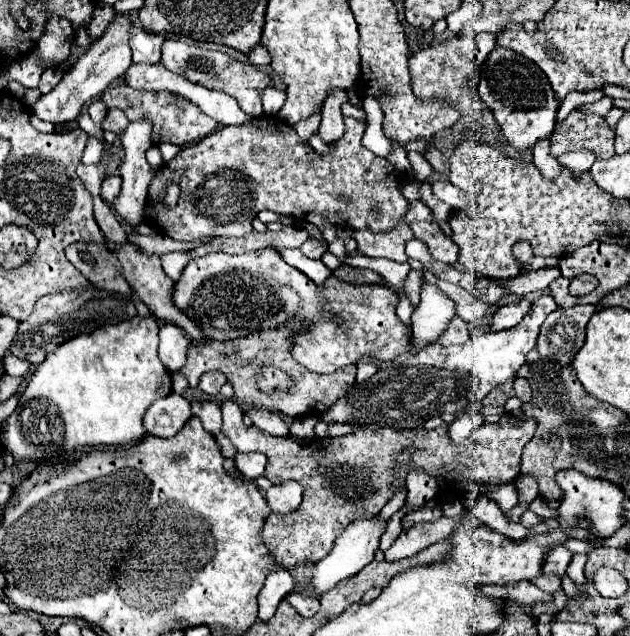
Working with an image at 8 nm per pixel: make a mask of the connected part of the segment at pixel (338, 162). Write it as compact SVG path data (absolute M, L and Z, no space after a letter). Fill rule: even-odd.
M264 116L238 126L224 126L204 140L184 148L150 184L150 198L156 198L170 180L176 180L182 190L174 210L162 210L160 204L154 206L154 212L158 212L160 230L166 236L182 242L194 242L210 236L246 236L252 230L252 220L260 210L274 210L276 214L308 220L316 226L324 224L332 228L372 232L392 230L398 222L404 220L410 208L410 202L400 192L402 174L386 158L380 158L362 146L362 136L366 130L364 120L348 116L344 118L344 124L346 132L338 142L330 144L334 150L330 154L318 154L314 148L300 142L296 130L278 116ZM374 206L380 206L378 214L372 212Z

